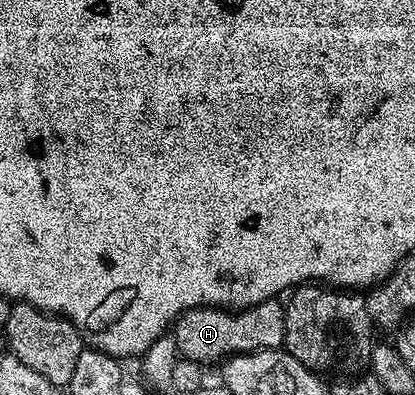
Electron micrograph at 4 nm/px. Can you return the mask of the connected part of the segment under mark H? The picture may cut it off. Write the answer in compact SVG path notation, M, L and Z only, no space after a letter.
M279 300L262 302L249 307L248 310L220 310L218 306L198 306L175 319L175 346L182 357L200 364L219 364L234 354L277 350L283 346L286 315L284 303Z

